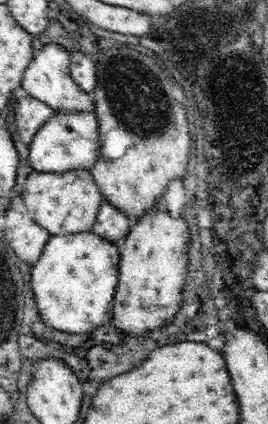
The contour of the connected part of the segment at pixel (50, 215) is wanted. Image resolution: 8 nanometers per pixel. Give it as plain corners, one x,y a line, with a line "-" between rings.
71,170
65,173
31,172
22,191
22,200
35,222
51,235
94,231
102,193
90,170

